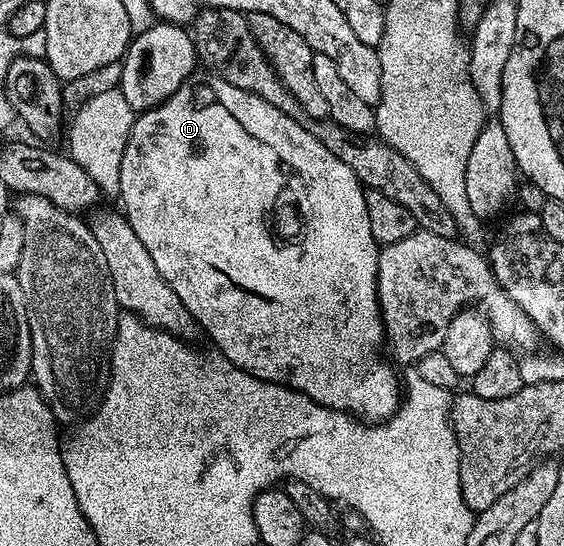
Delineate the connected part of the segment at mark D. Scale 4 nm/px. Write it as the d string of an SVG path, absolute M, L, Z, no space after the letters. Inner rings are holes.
M198 76L189 77L170 98L154 109L135 116L130 138L124 147L123 162L120 163L120 201L127 223L132 231L136 231L140 243L144 243L148 255L152 255L152 263L156 263L156 271L160 271L164 283L176 291L186 310L194 316L199 330L214 340L225 360L261 381L298 389L330 409L338 409L370 423L385 422L387 417L398 412L400 377L394 374L395 366L378 354L378 348L382 349L384 345L377 295L380 246L376 239L372 239L372 227L368 224L366 189L352 167L348 167L348 163L340 163L340 159L336 159L336 155L332 155L316 135L309 133L305 125L284 115L284 111L272 107L272 103L248 91L240 91L240 87L232 87L232 83L222 77Z

